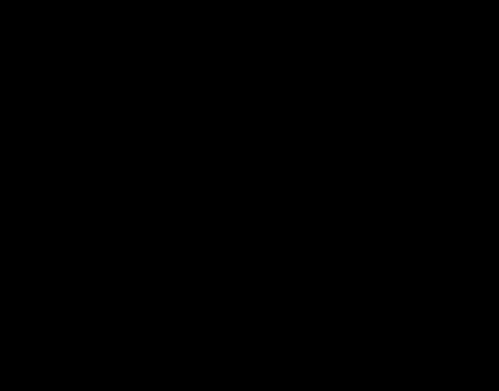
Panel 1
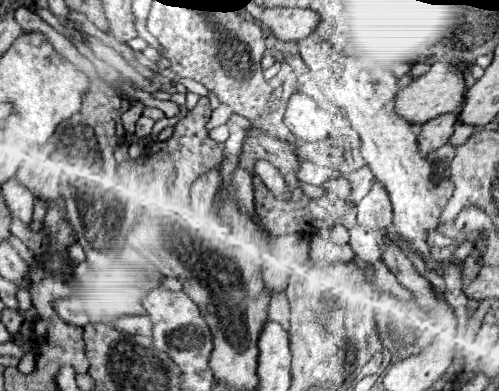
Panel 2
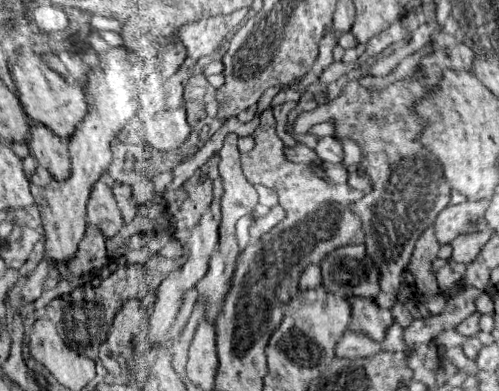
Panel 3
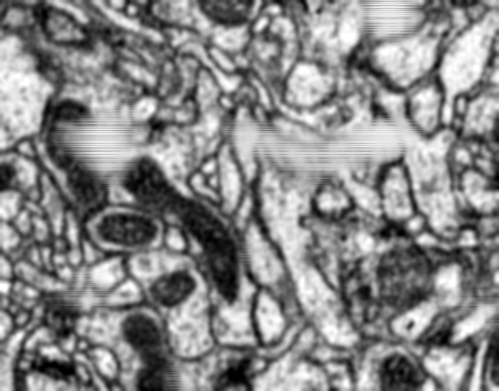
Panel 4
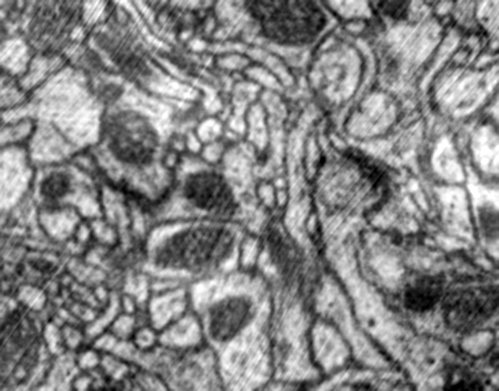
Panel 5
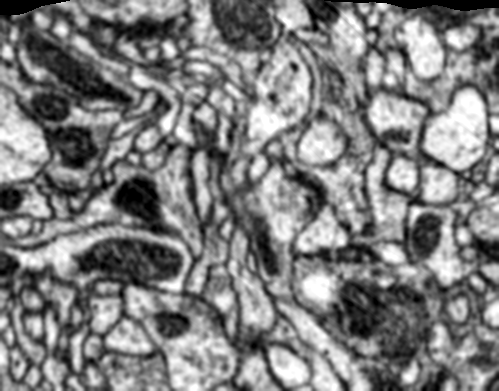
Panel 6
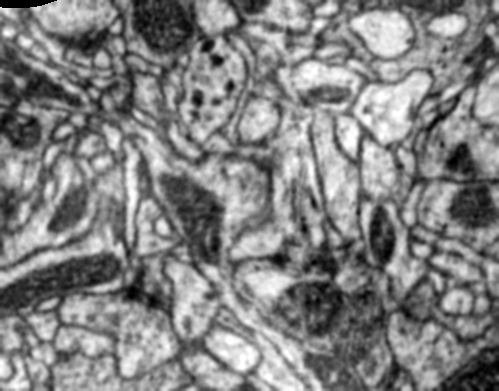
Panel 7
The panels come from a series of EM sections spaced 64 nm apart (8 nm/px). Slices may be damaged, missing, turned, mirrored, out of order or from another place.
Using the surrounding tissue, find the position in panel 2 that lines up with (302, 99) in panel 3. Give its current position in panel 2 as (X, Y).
(174, 92)

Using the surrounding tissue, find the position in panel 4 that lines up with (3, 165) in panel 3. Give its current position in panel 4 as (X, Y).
(480, 106)

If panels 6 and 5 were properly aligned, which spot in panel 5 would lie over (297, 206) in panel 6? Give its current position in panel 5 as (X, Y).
(356, 183)

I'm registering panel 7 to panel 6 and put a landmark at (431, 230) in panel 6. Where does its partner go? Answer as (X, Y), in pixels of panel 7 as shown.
(384, 225)

